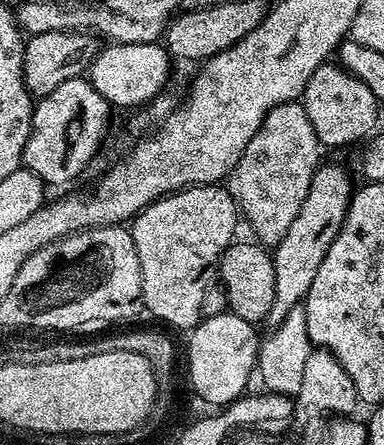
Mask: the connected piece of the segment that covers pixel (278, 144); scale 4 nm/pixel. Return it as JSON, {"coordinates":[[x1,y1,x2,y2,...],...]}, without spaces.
{"coordinates":[[299,101,284,103,269,110,263,123,251,137,251,141,247,143,247,148,243,151,243,155,236,163,236,169,232,173,231,190,238,200,244,220,246,217,254,233,252,236,263,247,267,249,276,247,283,239,283,234,287,233,287,227,291,225,292,221,295,221,300,206,306,200,311,177,320,166,319,153,321,153,321,146,318,135,305,113,304,104]]}

